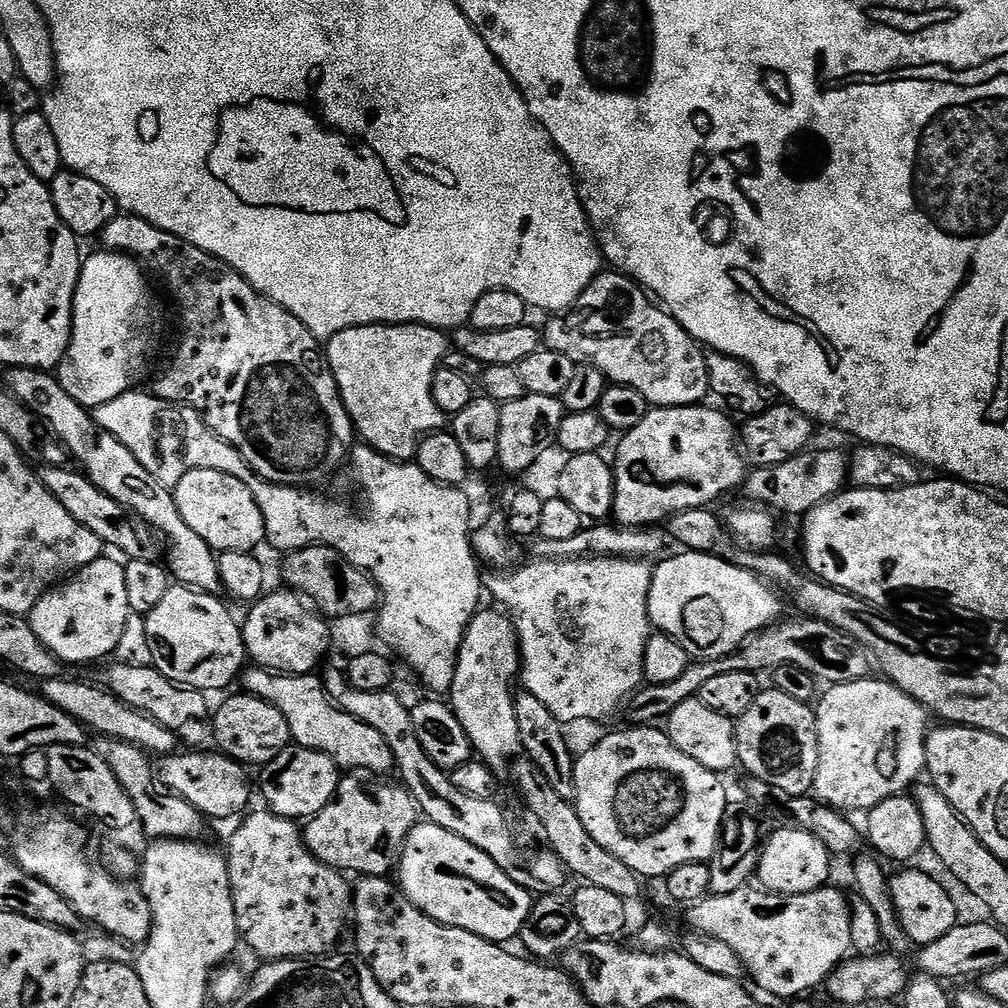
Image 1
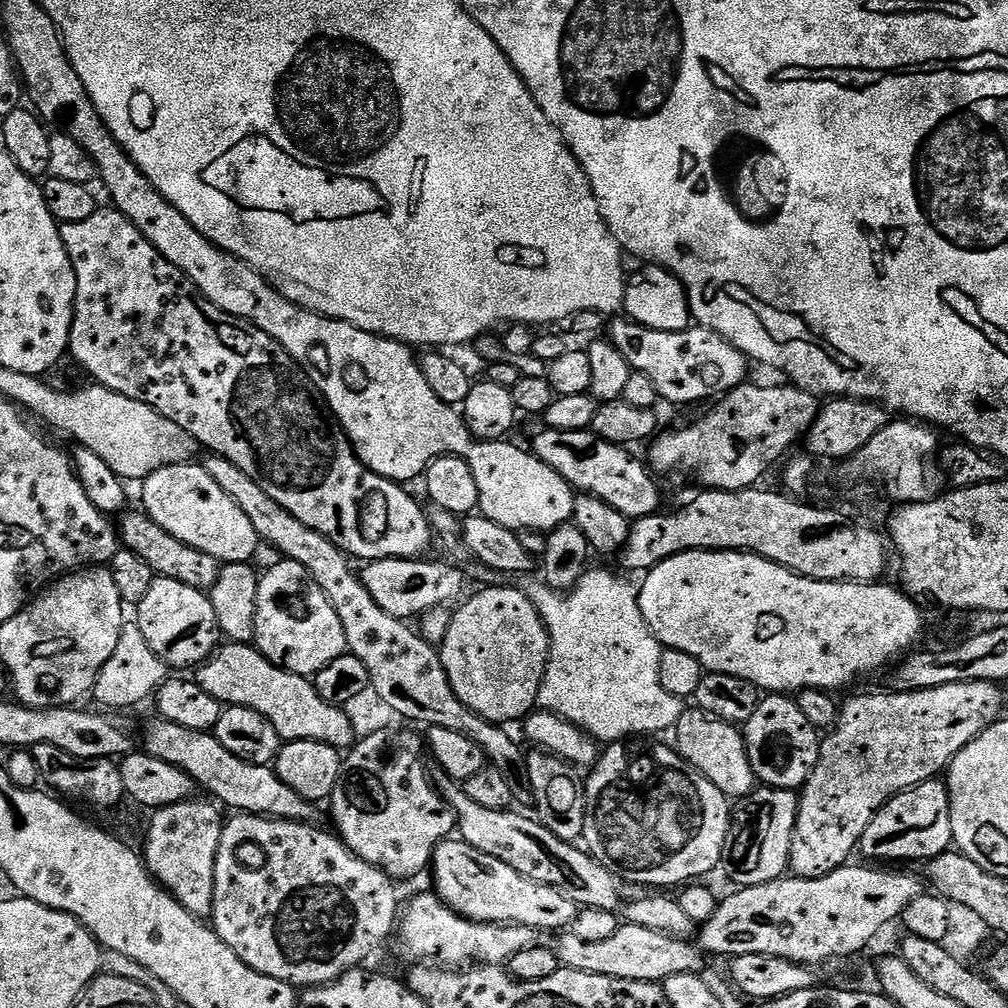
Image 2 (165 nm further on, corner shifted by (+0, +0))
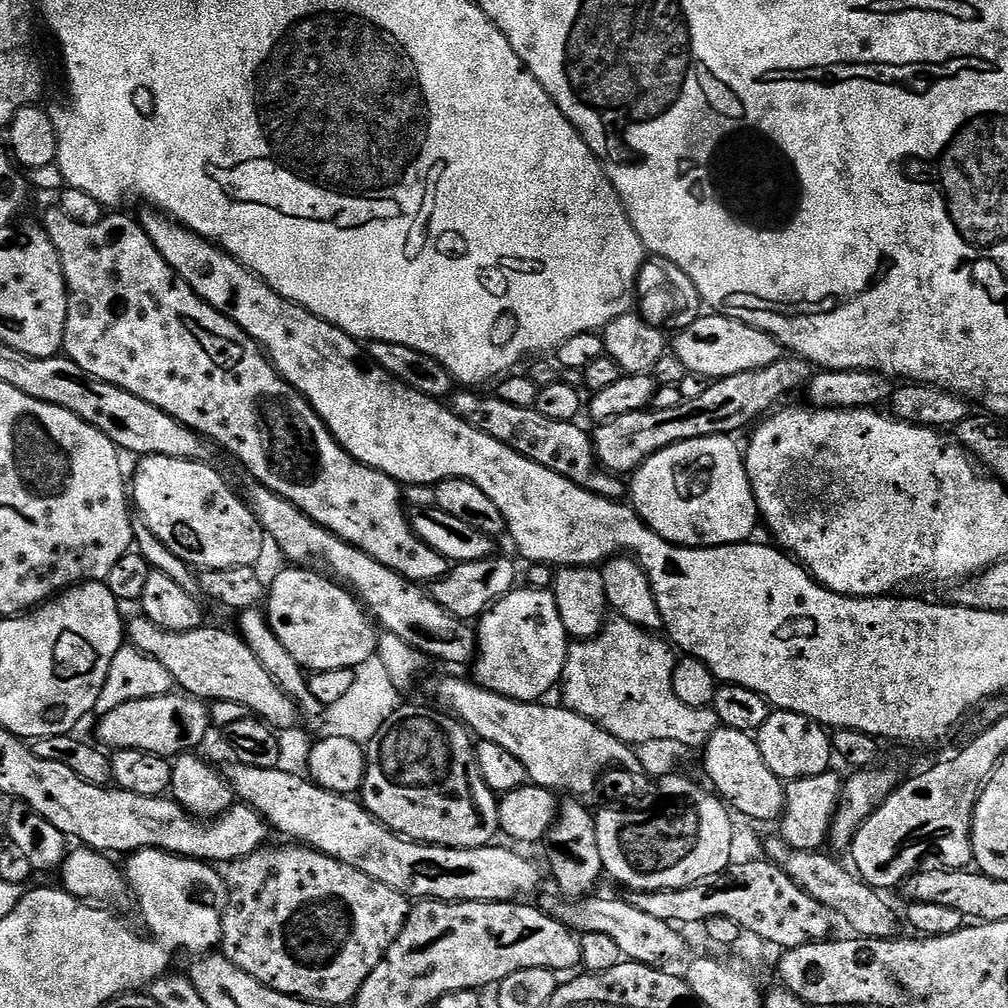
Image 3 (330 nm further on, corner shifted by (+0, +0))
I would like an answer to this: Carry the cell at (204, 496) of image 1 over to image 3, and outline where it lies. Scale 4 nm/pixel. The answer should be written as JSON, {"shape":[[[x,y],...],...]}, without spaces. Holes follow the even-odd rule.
{"shape":[[[145,456],[137,464],[140,465],[136,468],[136,477],[130,480],[130,496],[135,511],[148,529],[171,552],[178,554],[178,558],[196,570],[259,565],[266,545],[266,533],[251,508],[211,468],[211,463]]]}

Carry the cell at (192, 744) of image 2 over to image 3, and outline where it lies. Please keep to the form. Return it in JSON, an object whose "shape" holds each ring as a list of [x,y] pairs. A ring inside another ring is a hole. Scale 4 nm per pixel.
{"shape":[[[233,763],[232,769],[227,769],[226,779],[235,792],[237,801],[242,804],[249,804],[251,808],[263,816],[264,820],[276,831],[281,832],[284,836],[289,836],[289,841],[303,842],[307,847],[316,849],[317,852],[326,854],[330,858],[334,858],[338,862],[346,862],[346,866],[354,866],[354,870],[358,870],[362,874],[370,874],[370,878],[374,878],[378,882],[382,882],[386,886],[390,886],[394,890],[398,890],[404,896],[409,898],[427,898],[430,900],[446,900],[449,902],[459,902],[461,900],[486,900],[489,902],[512,902],[517,898],[526,897],[535,890],[540,884],[540,868],[536,864],[531,864],[524,856],[519,856],[516,852],[511,852],[508,848],[496,848],[497,846],[489,846],[487,848],[439,848],[436,844],[417,844],[415,840],[406,840],[396,832],[391,832],[386,825],[378,822],[373,816],[364,809],[363,803],[359,799],[352,796],[343,796],[337,792],[331,792],[325,788],[320,788],[317,784],[312,783],[311,779],[299,776],[296,772],[284,772],[283,767],[278,768],[259,768],[258,766],[246,766],[245,764]]]}

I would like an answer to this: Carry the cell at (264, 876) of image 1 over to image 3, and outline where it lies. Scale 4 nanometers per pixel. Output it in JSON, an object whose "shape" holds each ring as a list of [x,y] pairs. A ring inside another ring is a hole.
{"shape":[[[307,846],[272,847],[259,848],[254,854],[241,860],[234,860],[223,869],[222,875],[228,894],[224,905],[224,917],[222,918],[222,938],[220,939],[222,954],[227,960],[234,962],[234,966],[238,966],[242,970],[246,970],[246,974],[258,978],[258,982],[262,982],[287,996],[308,1000],[313,1006],[320,1006],[320,1004],[351,1005],[355,1001],[362,982],[366,982],[366,978],[370,978],[374,966],[378,966],[378,962],[382,962],[386,950],[390,950],[394,938],[398,938],[410,911],[409,897],[374,878],[370,878],[370,874],[362,874],[358,870],[354,870],[354,866],[346,866],[346,862],[338,862],[326,854],[317,852],[314,848]]]}

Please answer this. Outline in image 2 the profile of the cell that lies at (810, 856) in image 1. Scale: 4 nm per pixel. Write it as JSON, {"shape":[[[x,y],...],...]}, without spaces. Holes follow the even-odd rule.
{"shape":[[[974,680],[917,692],[872,692],[869,696],[856,696],[845,704],[843,701],[839,721],[823,737],[820,760],[802,789],[792,843],[791,871],[799,879],[813,880],[845,867],[851,861],[848,859],[852,851],[859,849],[866,828],[885,803],[901,792],[937,779],[978,734],[1001,719],[1004,692],[1000,688],[1003,687],[991,680]]]}

